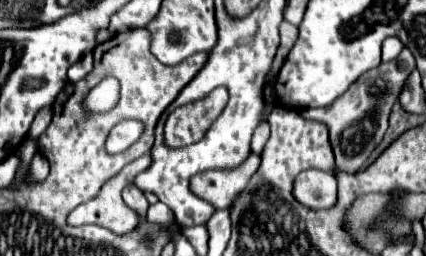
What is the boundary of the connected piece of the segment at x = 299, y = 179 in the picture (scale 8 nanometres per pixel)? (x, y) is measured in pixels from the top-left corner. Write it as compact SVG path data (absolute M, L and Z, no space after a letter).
M320 170L300 172L294 180L294 198L312 210L332 206L336 202L336 176Z

